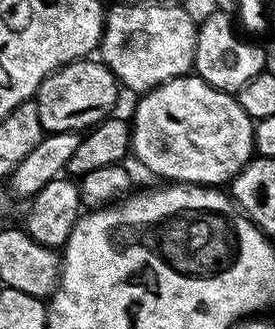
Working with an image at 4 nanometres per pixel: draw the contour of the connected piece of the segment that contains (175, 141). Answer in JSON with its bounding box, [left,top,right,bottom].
[130,76,254,188]

